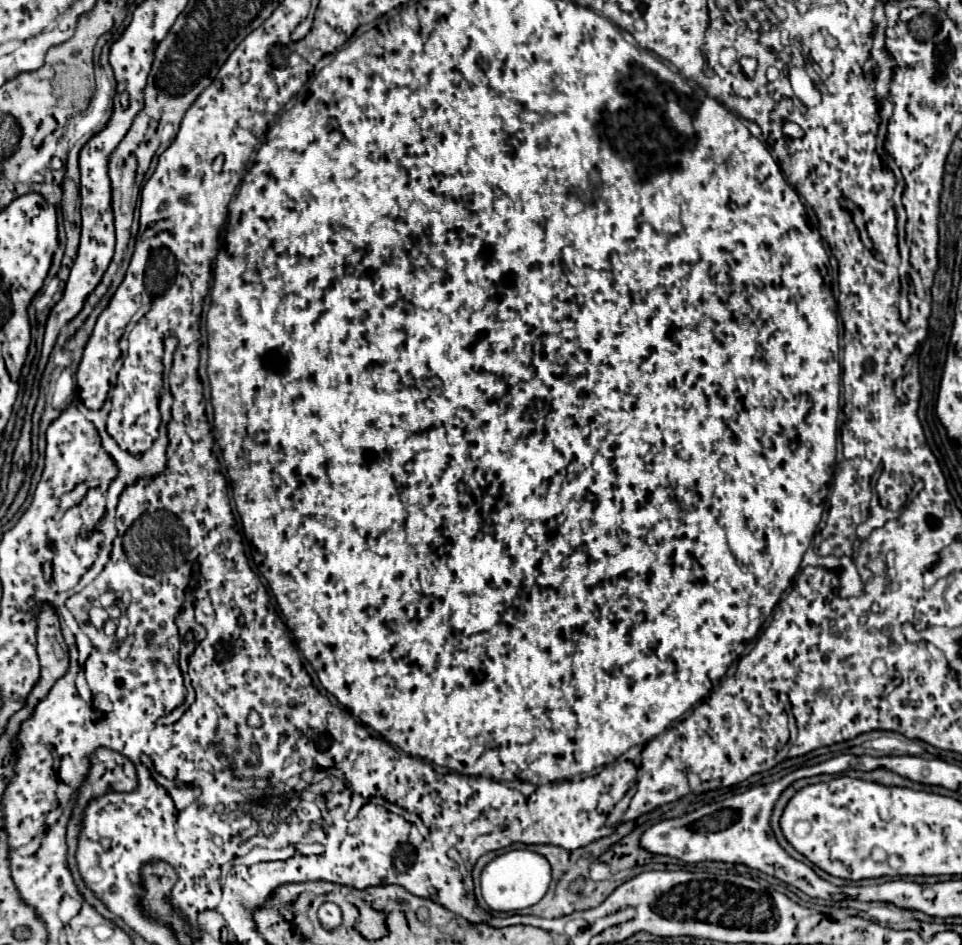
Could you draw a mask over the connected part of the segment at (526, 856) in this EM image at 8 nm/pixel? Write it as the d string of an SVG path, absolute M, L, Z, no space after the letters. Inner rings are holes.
M527 849L507 851L495 857L481 873L481 893L495 911L517 911L535 905L547 893L551 883L551 865L539 853Z

